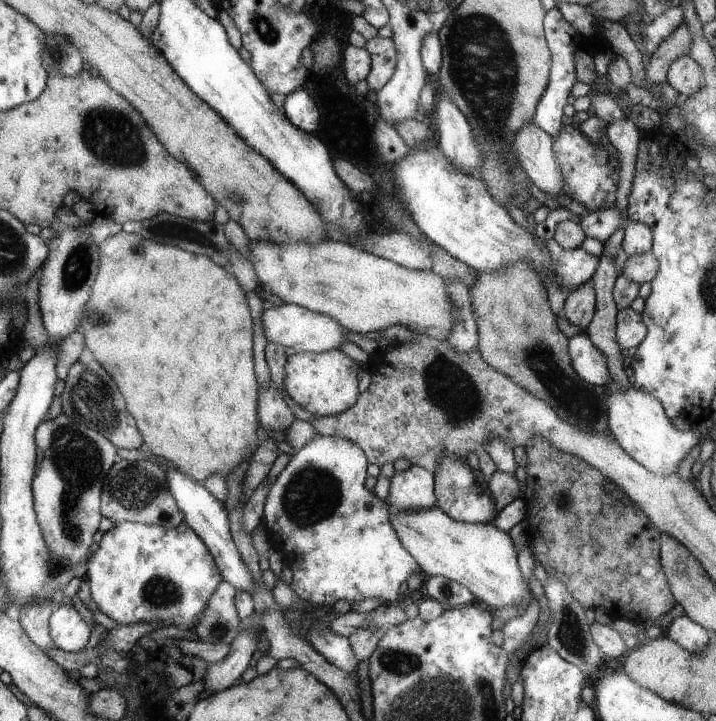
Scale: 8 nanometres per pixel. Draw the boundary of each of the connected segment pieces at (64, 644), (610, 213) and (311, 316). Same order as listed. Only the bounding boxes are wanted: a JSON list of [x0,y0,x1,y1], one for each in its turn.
[[49,603,92,653],[580,204,628,244],[262,303,347,353]]

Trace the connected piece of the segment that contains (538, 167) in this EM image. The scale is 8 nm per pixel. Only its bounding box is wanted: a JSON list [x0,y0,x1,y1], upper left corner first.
[513,123,566,197]

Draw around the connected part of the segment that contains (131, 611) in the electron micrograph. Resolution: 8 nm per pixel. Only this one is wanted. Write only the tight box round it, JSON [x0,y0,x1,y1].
[86,521,224,630]

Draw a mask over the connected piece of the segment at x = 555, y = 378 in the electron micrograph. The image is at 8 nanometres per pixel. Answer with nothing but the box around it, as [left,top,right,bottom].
[471,259,612,435]

